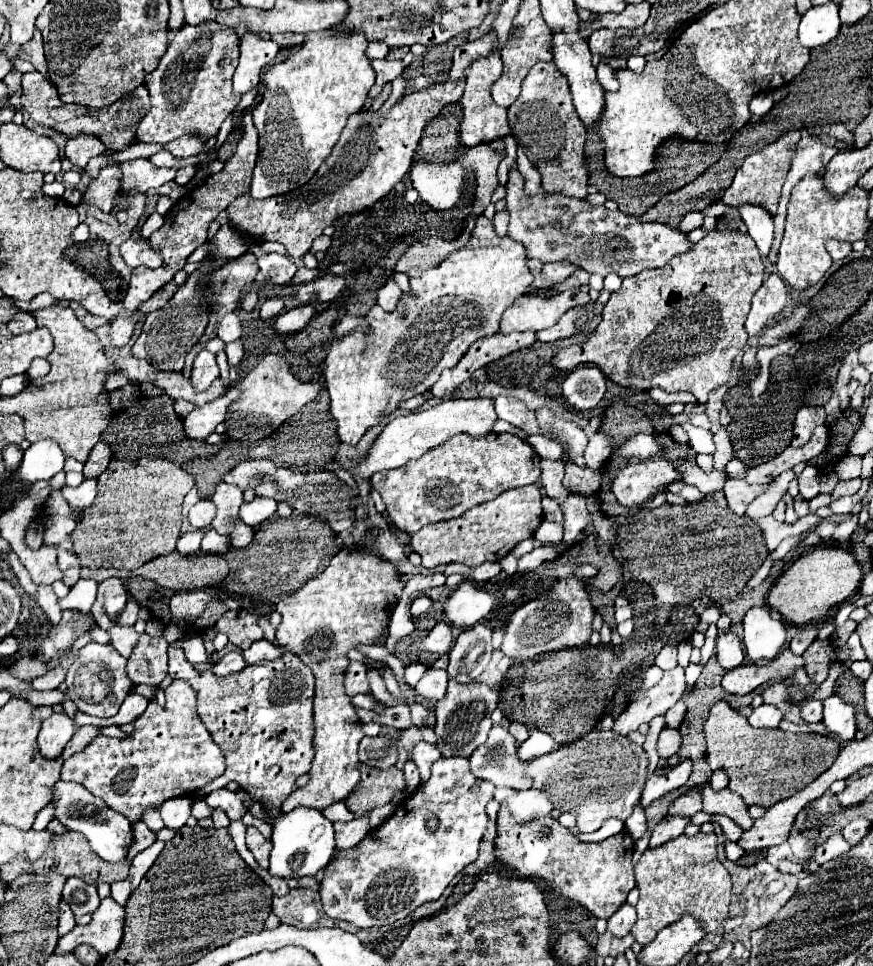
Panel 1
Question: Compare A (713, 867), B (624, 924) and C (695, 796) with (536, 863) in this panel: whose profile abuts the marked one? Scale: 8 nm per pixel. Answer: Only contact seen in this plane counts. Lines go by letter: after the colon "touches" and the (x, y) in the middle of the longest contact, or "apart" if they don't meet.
A: touches (634, 876)
B: touches (617, 910)
C: apart

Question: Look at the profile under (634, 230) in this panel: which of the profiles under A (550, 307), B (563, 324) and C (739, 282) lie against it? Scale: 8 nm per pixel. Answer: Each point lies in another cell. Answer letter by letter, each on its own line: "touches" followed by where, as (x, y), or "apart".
A: apart
B: apart
C: touches (661, 266)

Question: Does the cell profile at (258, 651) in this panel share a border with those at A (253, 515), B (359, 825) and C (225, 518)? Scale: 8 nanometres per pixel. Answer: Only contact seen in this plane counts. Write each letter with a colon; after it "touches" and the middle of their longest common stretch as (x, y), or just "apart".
A: apart
B: apart
C: apart

